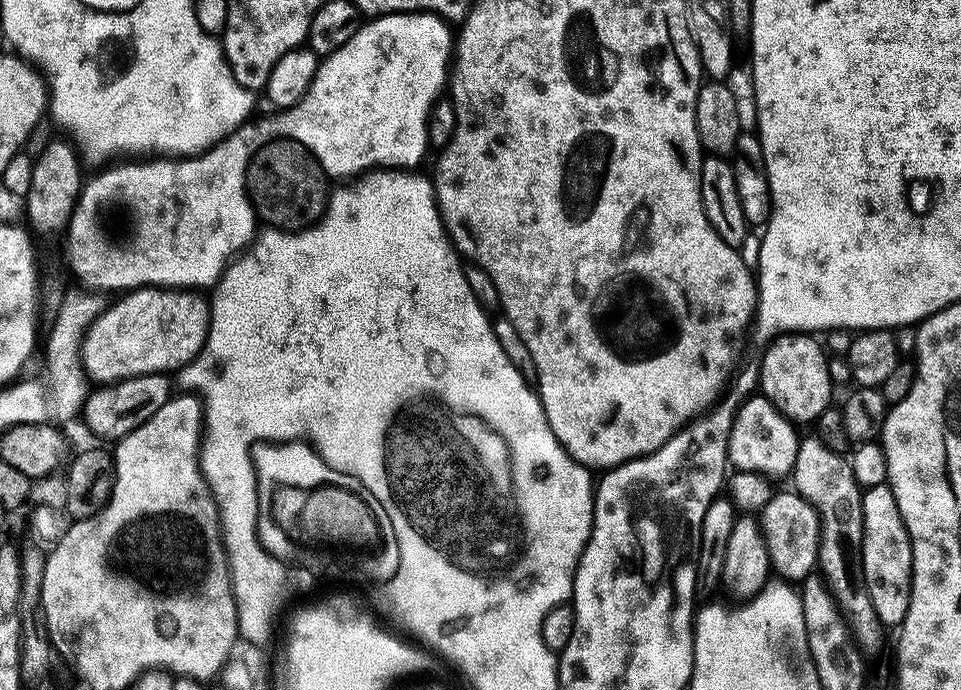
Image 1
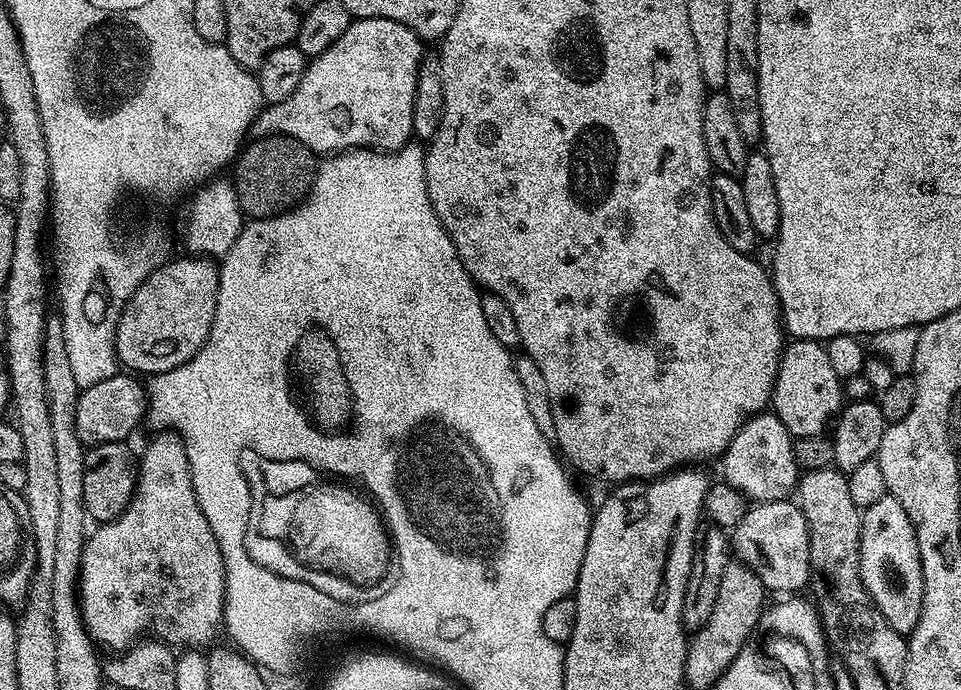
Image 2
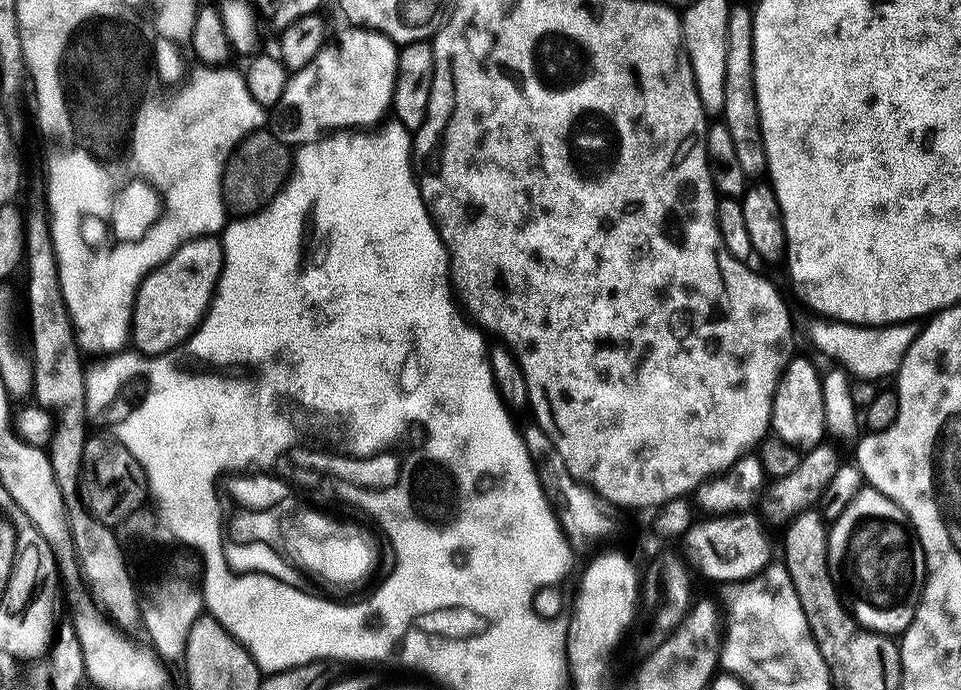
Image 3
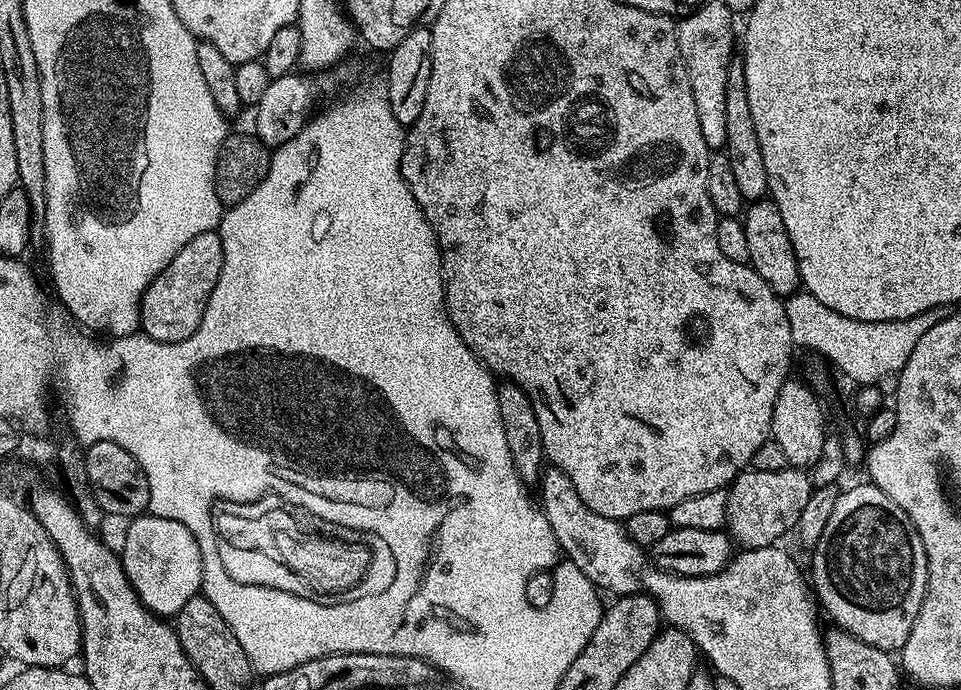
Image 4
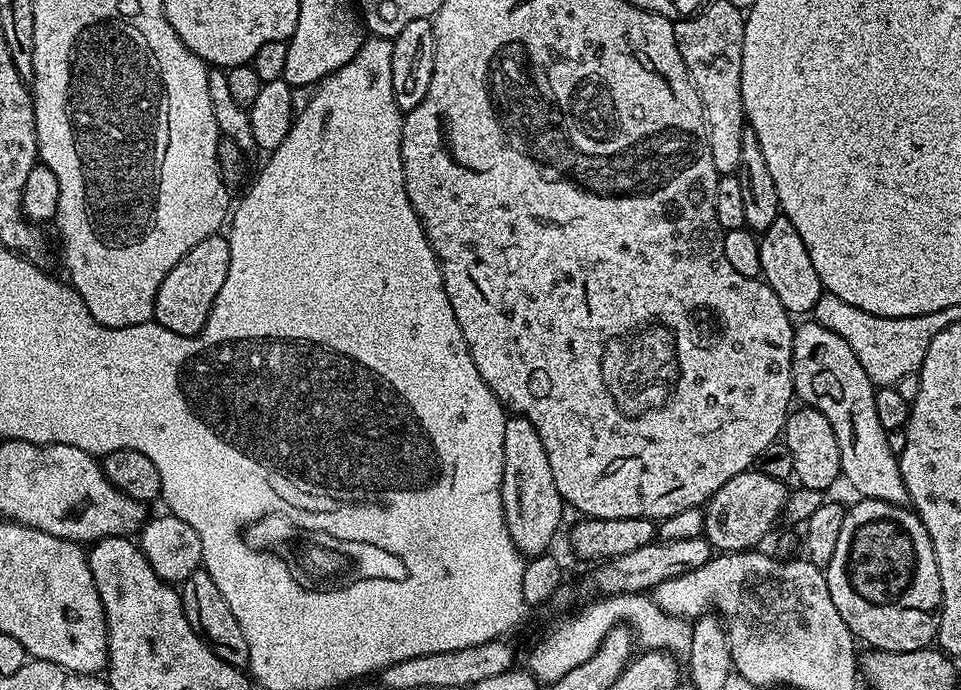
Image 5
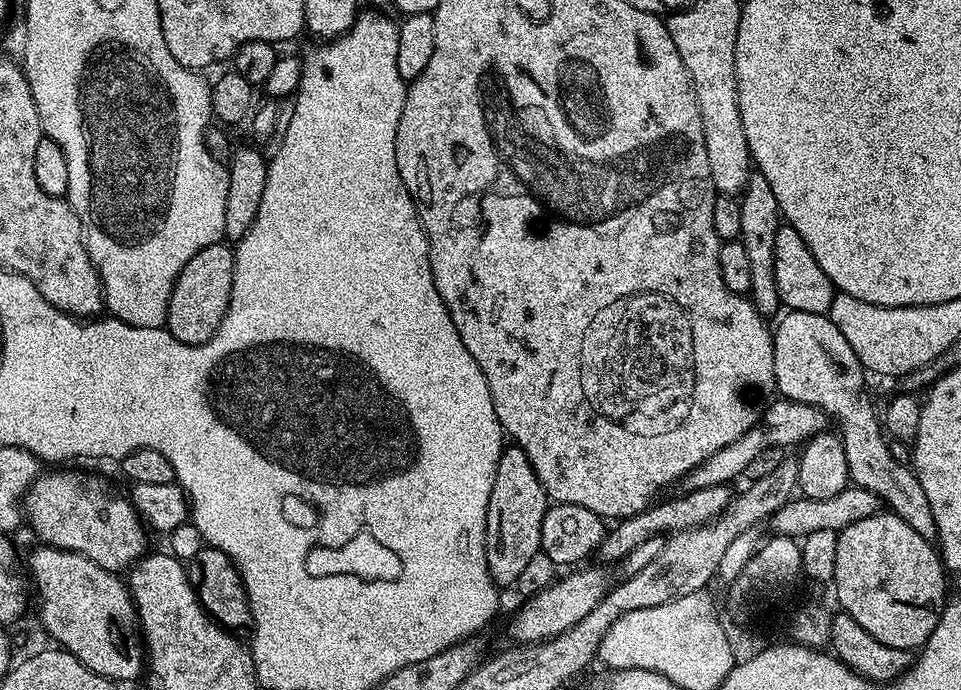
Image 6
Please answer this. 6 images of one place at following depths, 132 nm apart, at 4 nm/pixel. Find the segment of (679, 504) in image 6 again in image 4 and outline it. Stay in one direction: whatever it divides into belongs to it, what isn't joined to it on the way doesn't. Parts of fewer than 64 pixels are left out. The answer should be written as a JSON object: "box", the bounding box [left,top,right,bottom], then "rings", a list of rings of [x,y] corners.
{"box":[730,466,814,549],"rings":[[[791,466],[776,468],[773,472],[752,472],[745,470],[736,477],[730,488],[730,532],[737,541],[744,543],[745,549],[771,548],[781,543],[780,539],[800,523],[806,506],[814,498],[814,484],[800,480],[801,469]]]}

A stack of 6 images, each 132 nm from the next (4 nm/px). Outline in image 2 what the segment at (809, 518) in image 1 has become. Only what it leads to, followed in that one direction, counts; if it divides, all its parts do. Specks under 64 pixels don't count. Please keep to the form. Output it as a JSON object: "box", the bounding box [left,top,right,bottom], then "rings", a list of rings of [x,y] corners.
{"box":[730,499,810,594],"rings":[[[791,499],[753,503],[730,532],[730,548],[735,559],[745,564],[764,583],[769,593],[796,594],[810,580],[808,571],[808,523],[799,503]]]}

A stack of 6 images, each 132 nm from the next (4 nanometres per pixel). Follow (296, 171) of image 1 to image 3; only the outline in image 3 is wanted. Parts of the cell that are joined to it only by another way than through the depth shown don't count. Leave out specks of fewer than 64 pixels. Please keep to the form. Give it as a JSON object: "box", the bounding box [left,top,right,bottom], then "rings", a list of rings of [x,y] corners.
{"box":[220,130,294,216],"rings":[[[257,130],[250,133],[238,144],[228,161],[224,163],[224,177],[220,180],[220,190],[224,194],[224,203],[240,216],[250,216],[259,212],[275,198],[280,189],[288,183],[292,175],[294,152],[279,135],[269,130]]]}

